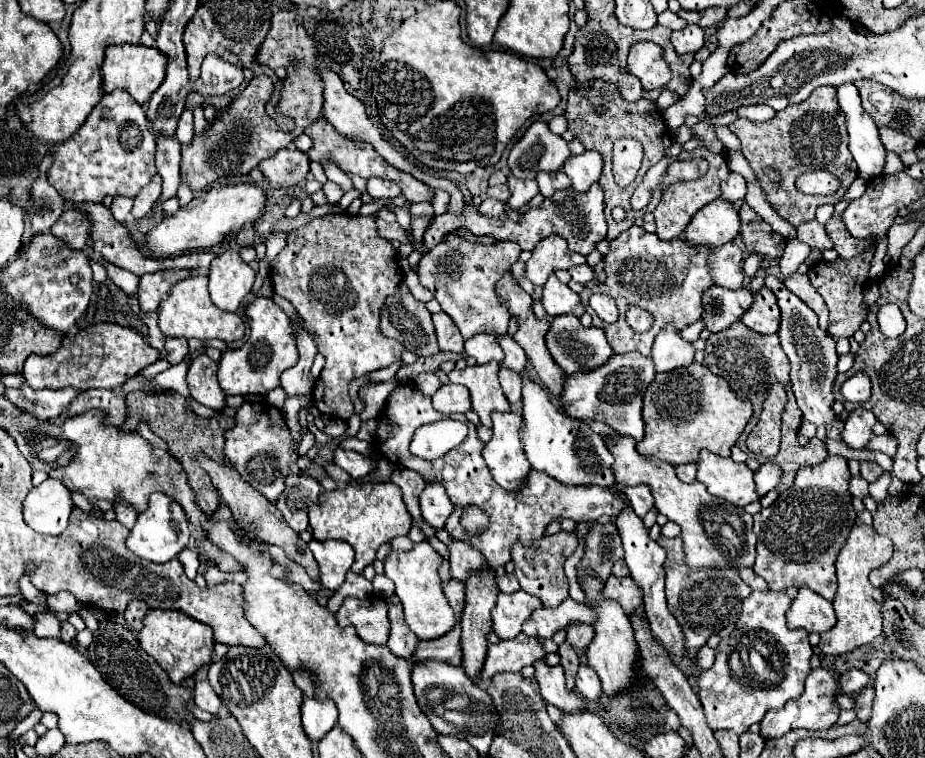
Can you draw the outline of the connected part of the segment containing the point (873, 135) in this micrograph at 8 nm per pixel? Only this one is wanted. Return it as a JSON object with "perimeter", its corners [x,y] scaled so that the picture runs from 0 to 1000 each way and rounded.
{"perimeter":[[[923,111],[906,113],[904,132],[906,132],[908,148],[915,156],[915,172],[919,179],[919,201],[928,216],[930,232],[934,237],[954,232],[958,198],[951,187],[947,164],[932,142],[925,113]]]}

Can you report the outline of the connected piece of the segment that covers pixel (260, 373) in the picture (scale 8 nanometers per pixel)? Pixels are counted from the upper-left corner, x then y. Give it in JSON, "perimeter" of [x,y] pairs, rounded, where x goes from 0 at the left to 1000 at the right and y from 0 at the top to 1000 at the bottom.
{"perimeter":[[[279,391],[266,404],[266,417],[270,427],[268,449],[255,459],[244,462],[236,480],[236,504],[244,520],[290,520],[303,509],[303,493],[322,478],[322,459],[318,449],[318,435],[314,420],[305,412],[294,393]]]}

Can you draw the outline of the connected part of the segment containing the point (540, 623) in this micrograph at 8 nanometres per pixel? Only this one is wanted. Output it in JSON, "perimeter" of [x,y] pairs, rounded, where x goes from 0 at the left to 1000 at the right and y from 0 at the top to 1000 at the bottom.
{"perimeter":[[[612,789],[603,802],[577,805],[575,813],[566,821],[564,834],[571,839],[579,839],[579,842],[597,842],[603,831],[612,828],[618,818],[625,818],[631,823],[642,823],[644,810],[634,797]]]}

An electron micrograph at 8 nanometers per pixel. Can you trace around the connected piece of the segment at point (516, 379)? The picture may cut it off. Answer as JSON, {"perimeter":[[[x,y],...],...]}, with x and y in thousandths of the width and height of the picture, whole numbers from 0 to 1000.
{"perimeter":[[[541,485],[541,507],[545,512],[545,520],[549,525],[549,530],[554,533],[554,538],[562,536],[562,517],[564,517],[564,496],[549,488],[549,485]]]}

